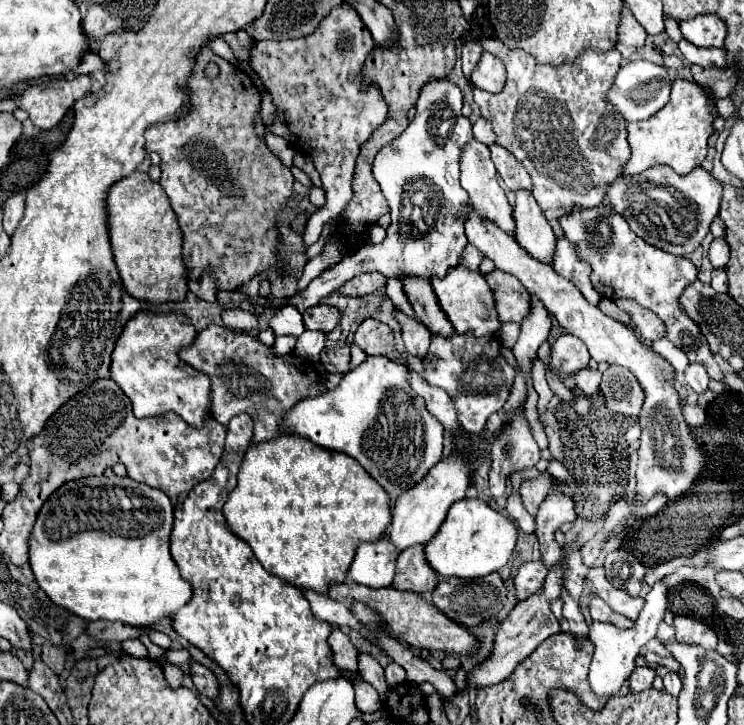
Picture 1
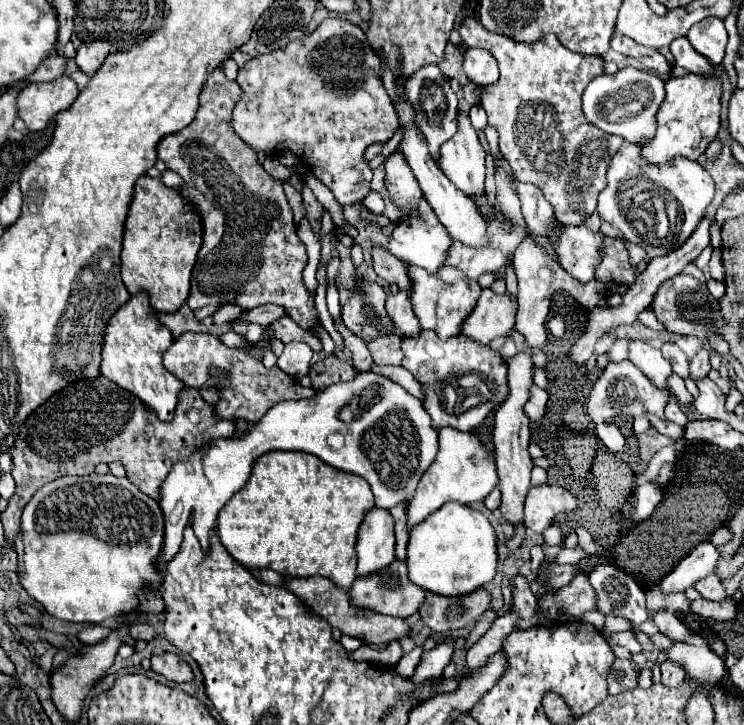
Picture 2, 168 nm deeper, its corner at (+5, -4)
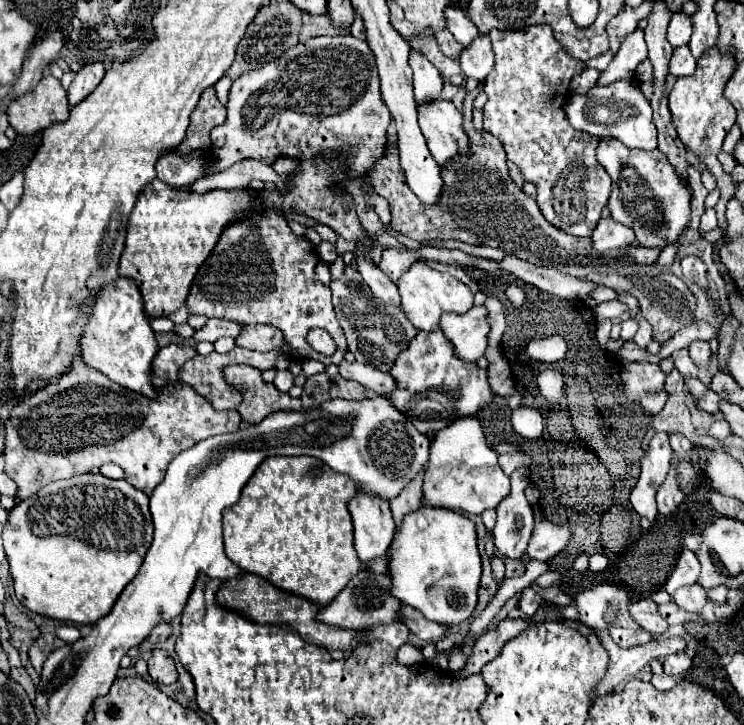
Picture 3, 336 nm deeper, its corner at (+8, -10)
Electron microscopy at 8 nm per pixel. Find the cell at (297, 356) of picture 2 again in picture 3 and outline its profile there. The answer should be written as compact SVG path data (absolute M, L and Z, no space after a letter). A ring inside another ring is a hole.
M278 370L276 378L274 378L274 384L276 384L278 390L288 392L288 390L294 386L294 376L292 376L292 372L290 372L290 370Z

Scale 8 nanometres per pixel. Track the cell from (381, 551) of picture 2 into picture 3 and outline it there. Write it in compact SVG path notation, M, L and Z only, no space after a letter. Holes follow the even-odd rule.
M356 494L348 502L350 514L354 516L354 532L356 532L356 552L360 562L366 566L376 556L384 556L396 526L390 514L388 502L380 498L368 498L368 494Z

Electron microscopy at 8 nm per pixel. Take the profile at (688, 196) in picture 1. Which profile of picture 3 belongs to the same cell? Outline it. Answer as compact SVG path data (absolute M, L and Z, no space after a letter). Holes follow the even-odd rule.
M602 138L596 158L612 178L612 194L610 194L610 200L608 200L610 216L616 222L622 222L624 226L634 230L636 244L648 246L648 248L664 248L664 246L670 246L670 244L678 244L682 232L690 224L692 190L688 190L688 184L678 176L676 168L668 162L668 158L660 150L648 152L648 150L626 148L616 138Z

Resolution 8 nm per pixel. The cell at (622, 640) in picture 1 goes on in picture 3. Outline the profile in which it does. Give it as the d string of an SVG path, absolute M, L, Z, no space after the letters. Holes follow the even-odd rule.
M682 548L676 560L676 566L672 570L672 576L668 578L664 590L676 592L680 586L694 584L700 576L700 562L692 550Z

